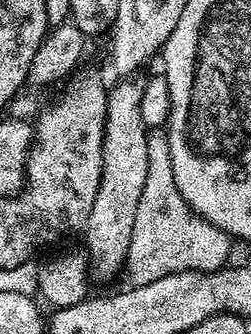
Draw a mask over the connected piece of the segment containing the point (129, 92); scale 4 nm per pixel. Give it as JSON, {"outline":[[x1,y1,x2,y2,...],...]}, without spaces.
{"outline":[[122,79,115,89,109,90,106,98,106,130,102,148,102,174,100,191,96,191,96,203,92,203,92,215,88,215,84,236,89,268,93,276,110,277,117,269,121,270,126,263,128,243,132,243,132,223,136,223,136,207,144,191,144,179,148,179,148,124,142,118,142,85,138,79]]}

